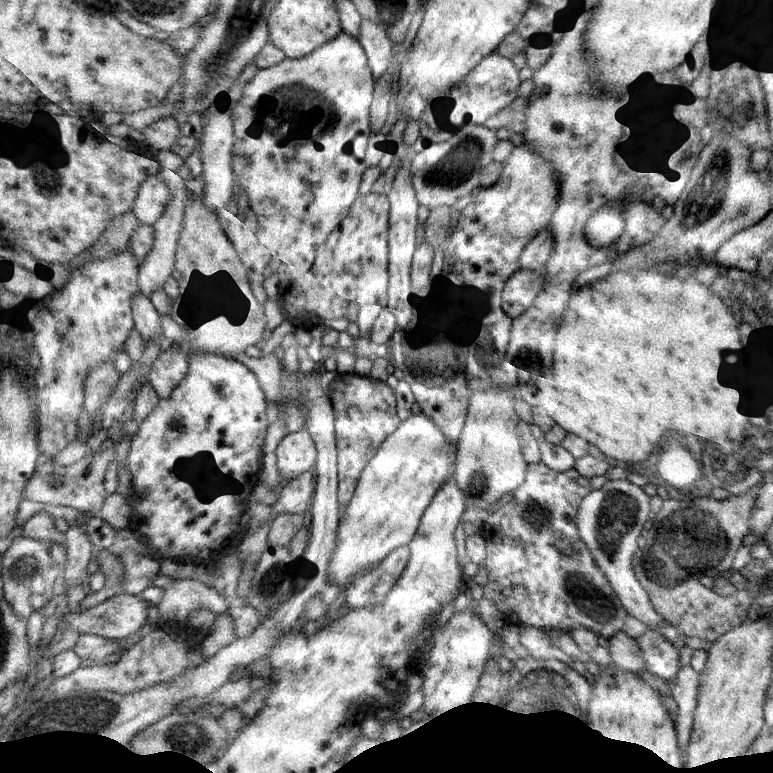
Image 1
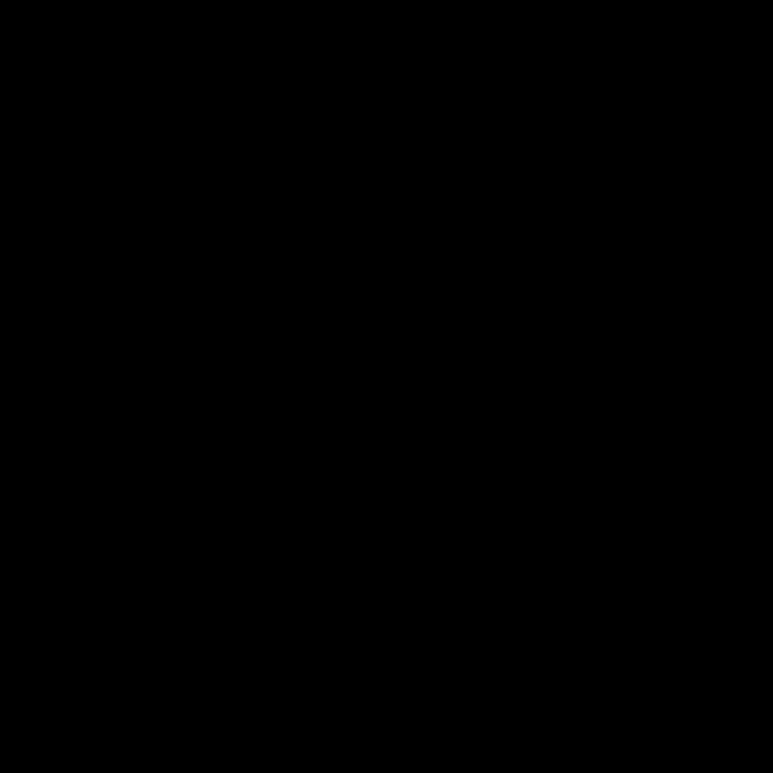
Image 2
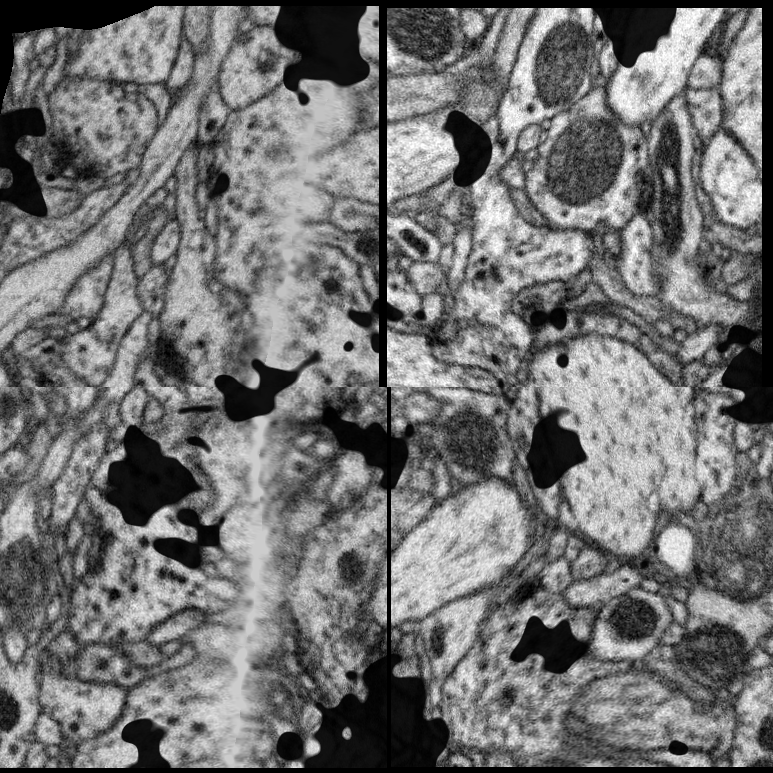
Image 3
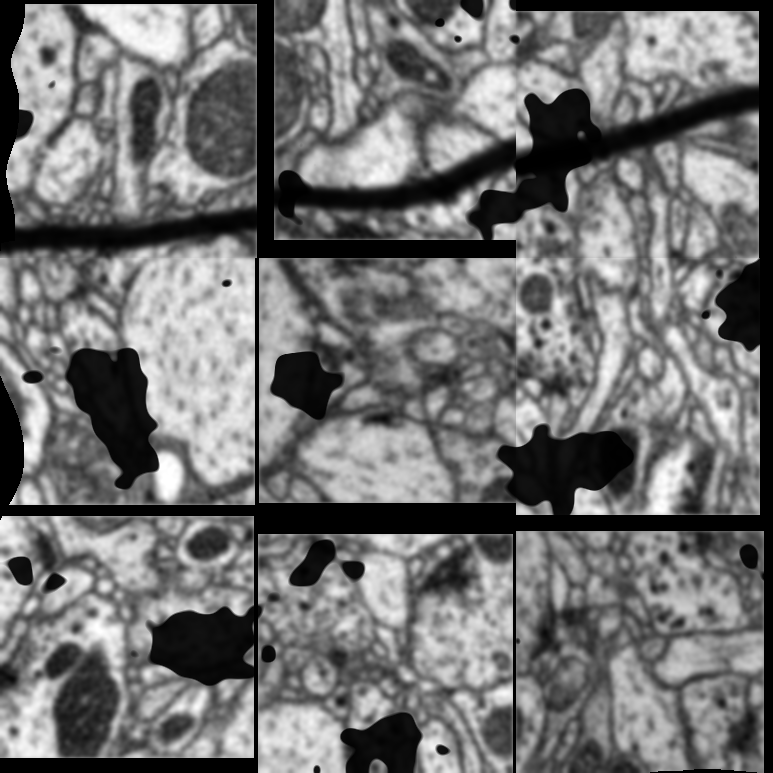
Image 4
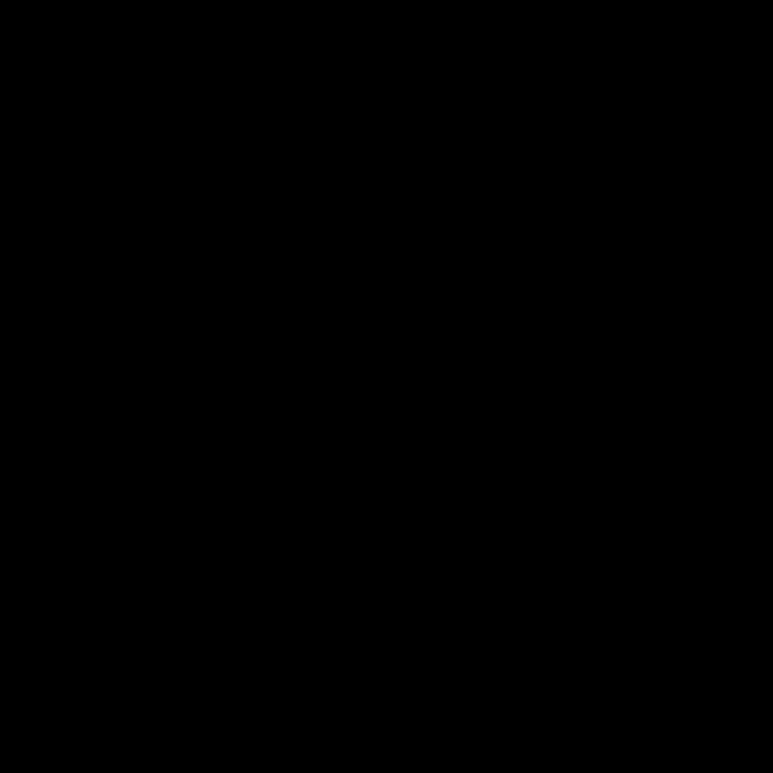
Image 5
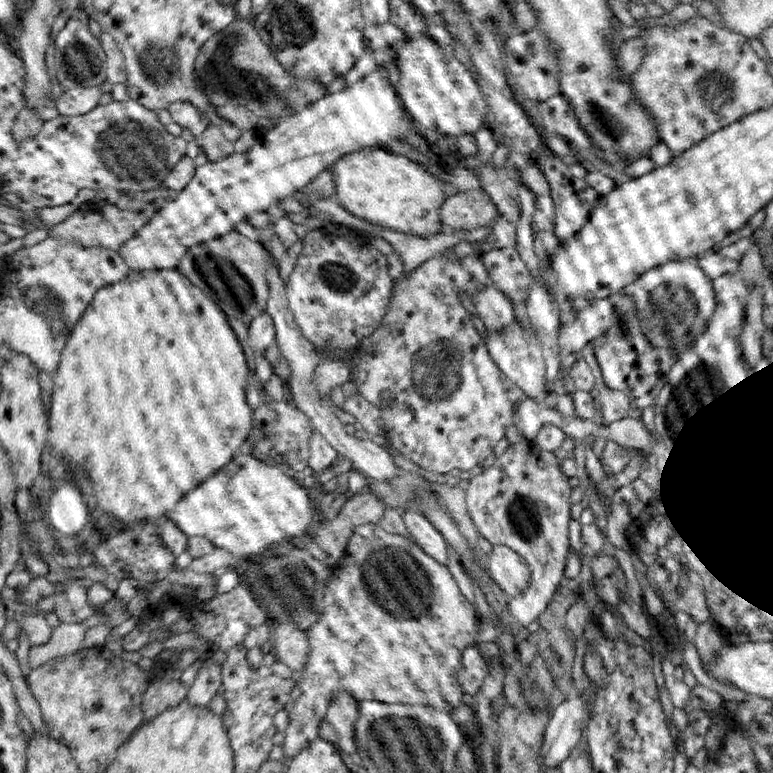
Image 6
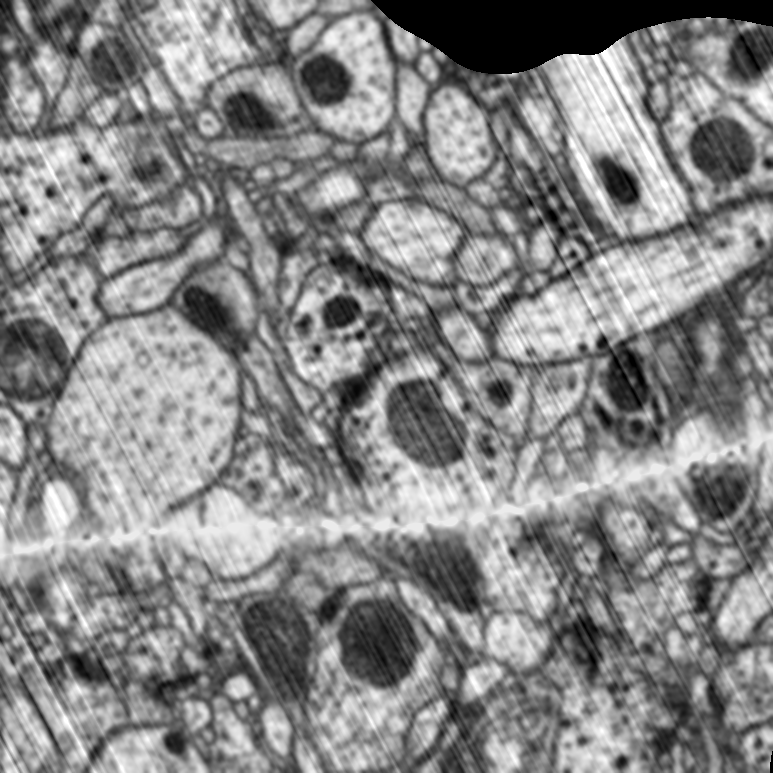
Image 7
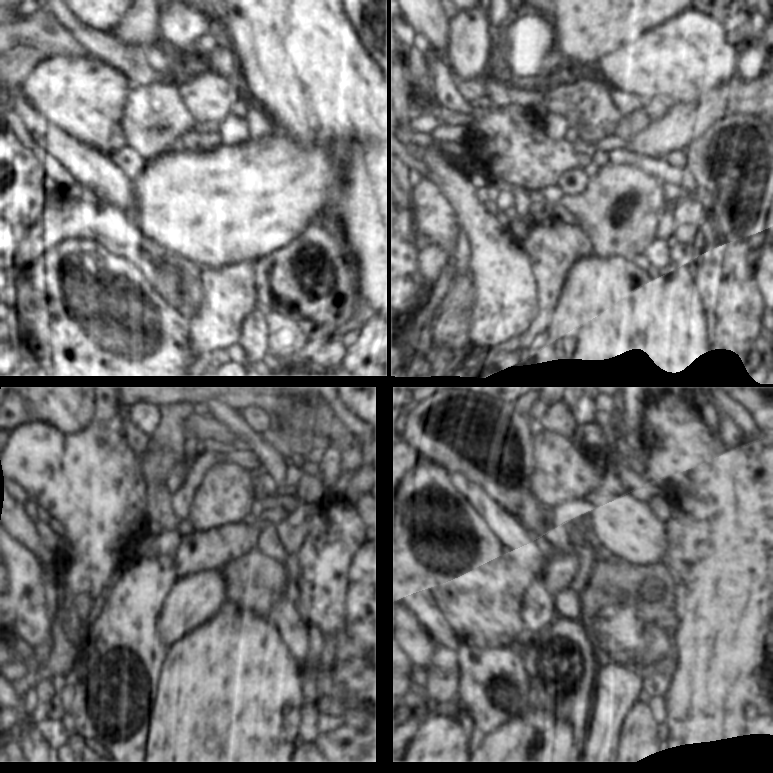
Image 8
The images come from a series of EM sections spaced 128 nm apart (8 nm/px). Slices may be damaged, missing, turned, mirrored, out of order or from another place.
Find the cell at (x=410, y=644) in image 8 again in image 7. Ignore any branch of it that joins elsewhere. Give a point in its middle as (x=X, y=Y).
(x=278, y=729)

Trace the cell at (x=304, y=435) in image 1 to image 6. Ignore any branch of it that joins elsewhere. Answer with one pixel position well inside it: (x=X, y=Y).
(x=511, y=573)

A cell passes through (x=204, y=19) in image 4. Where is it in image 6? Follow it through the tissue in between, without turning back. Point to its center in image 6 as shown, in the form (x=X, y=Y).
(x=75, y=103)

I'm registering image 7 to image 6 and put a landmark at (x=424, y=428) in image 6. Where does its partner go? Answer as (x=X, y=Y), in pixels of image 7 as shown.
(x=410, y=477)

